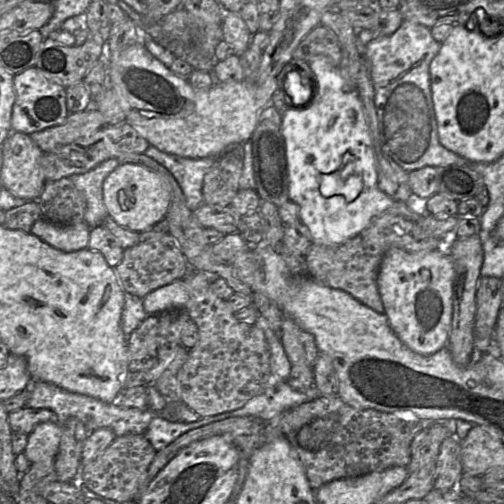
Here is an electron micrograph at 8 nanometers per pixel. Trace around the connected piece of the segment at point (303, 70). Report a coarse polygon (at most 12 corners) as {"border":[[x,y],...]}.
{"border":[[292,59],[279,75],[278,90],[291,107],[313,95],[307,62]]}

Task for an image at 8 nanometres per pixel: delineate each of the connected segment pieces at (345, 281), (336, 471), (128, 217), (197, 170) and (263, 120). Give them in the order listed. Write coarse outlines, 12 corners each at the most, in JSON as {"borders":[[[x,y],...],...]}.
{"borders":[[[383,212],[337,246],[305,261],[319,284],[384,312],[377,278],[391,248],[436,250],[439,240]],[[338,395],[233,417],[156,452],[135,499],[183,448],[229,438],[248,468],[283,437],[313,490],[411,460],[422,430]],[[120,163],[103,202],[118,225],[143,233],[164,220],[170,185]],[[149,145],[143,153],[179,184],[187,207],[203,204],[214,158],[185,158]],[[260,112],[250,138],[255,190],[289,201],[282,114]]]}

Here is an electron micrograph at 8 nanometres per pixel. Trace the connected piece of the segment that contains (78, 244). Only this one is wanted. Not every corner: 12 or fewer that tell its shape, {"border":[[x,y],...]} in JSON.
{"border":[[40,218],[30,233],[58,250],[88,247],[85,222],[59,225]]}

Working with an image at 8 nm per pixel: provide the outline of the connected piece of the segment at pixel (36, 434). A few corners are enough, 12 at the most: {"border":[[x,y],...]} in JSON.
{"border":[[38,424],[24,454],[32,464],[55,460],[61,426]]}

